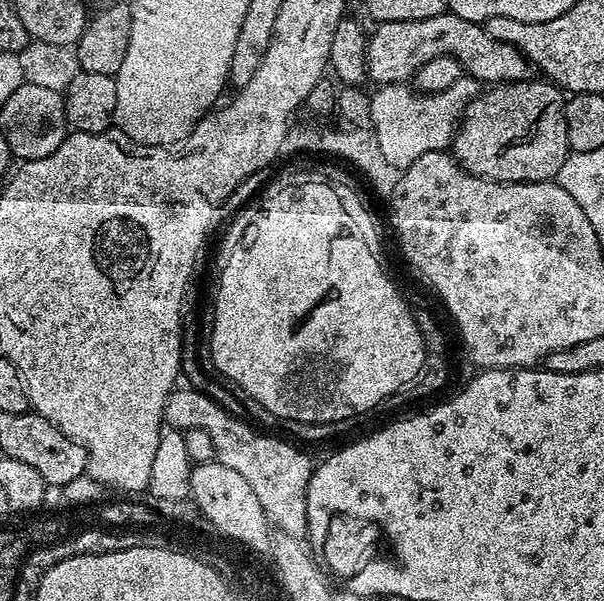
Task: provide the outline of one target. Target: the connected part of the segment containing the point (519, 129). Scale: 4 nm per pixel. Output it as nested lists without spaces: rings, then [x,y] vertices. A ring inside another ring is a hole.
[[[532,78],[516,84],[496,84],[488,87],[467,103],[463,118],[455,129],[453,155],[466,172],[486,180],[506,184],[555,180],[569,155],[565,130],[566,105],[563,89],[546,78]]]

